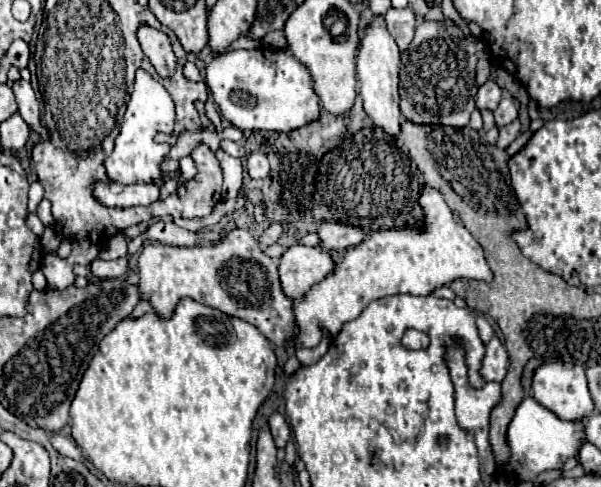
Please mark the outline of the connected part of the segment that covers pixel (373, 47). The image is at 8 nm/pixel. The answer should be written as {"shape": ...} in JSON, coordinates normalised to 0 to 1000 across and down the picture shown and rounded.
{"shape":[[[626,33],[622,49],[609,57],[609,70],[602,74],[599,107],[592,115],[592,144],[596,144],[596,172],[599,172],[599,197],[606,205],[606,226],[612,242],[619,246],[622,263],[632,263],[656,287],[666,275],[666,197],[664,197],[664,131],[667,111],[662,94],[656,90],[656,78],[646,70],[639,53],[639,33]]]}

